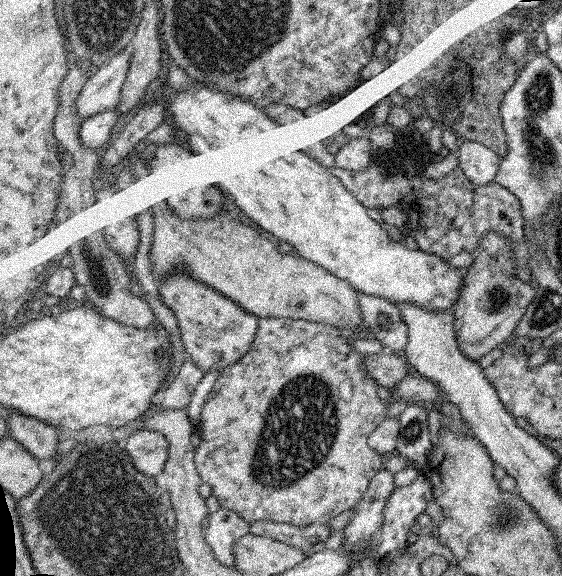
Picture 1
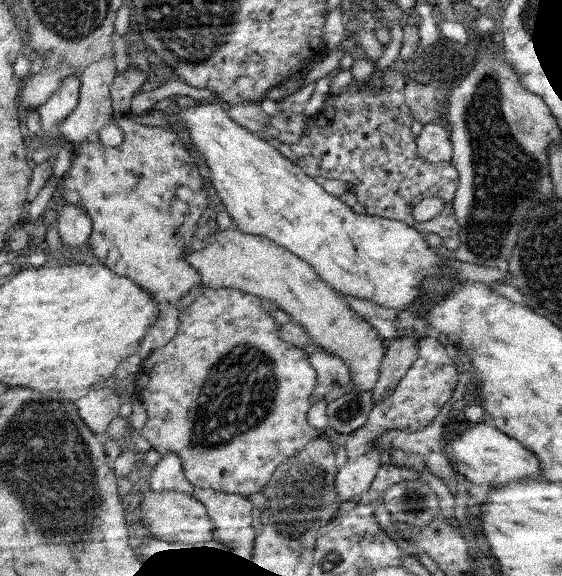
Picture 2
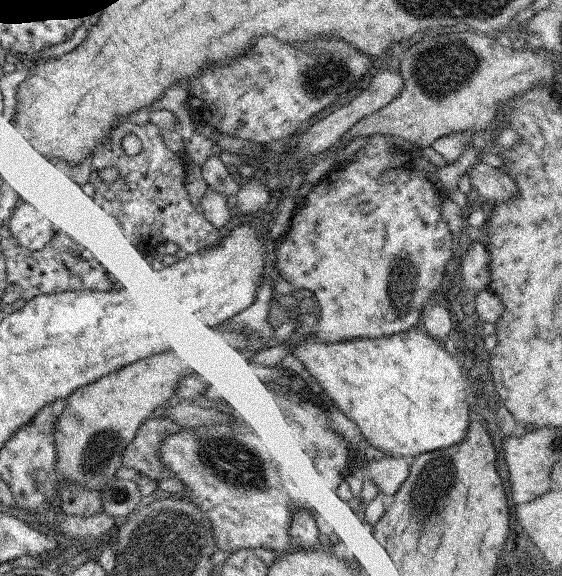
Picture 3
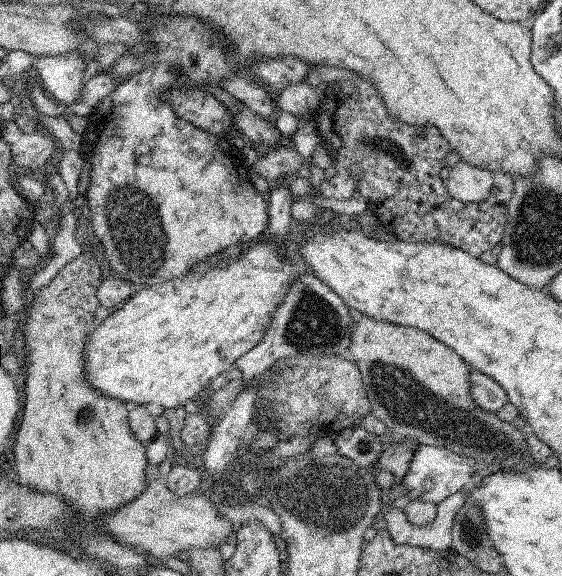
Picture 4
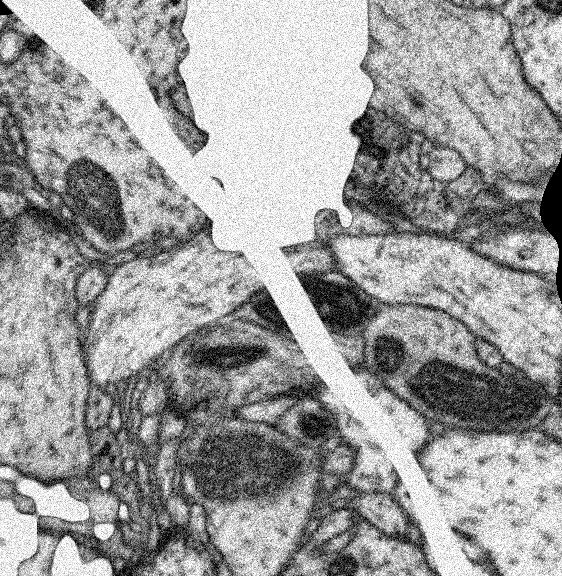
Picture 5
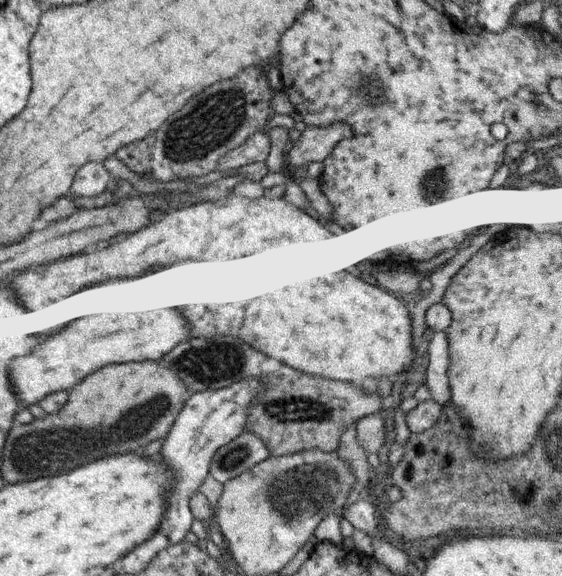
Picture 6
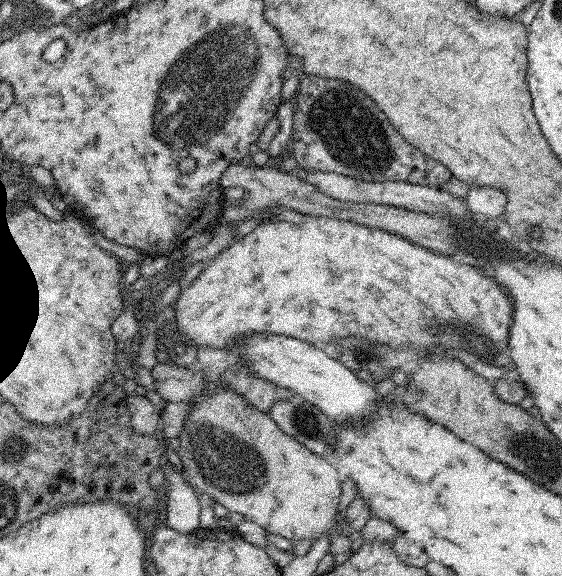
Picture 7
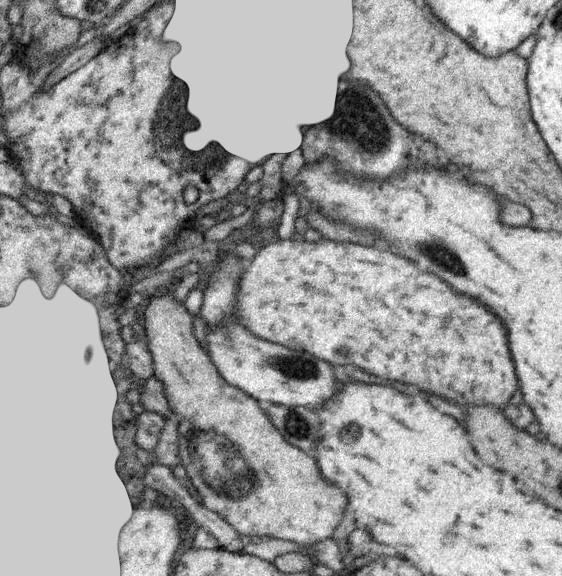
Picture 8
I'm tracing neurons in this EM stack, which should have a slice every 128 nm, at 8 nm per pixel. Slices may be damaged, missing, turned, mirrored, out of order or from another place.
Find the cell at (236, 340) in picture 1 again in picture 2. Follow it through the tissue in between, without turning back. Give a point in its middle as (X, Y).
(147, 198)

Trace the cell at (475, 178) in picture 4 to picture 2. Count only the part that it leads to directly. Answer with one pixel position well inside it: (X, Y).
(435, 143)

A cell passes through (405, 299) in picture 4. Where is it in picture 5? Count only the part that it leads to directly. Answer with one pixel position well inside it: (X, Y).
(515, 311)

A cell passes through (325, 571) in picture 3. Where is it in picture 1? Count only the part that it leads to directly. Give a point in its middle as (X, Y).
(257, 557)

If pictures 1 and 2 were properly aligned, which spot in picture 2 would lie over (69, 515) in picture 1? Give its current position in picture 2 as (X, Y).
(12, 478)

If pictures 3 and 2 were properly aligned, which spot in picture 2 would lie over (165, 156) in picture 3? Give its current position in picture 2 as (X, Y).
(329, 93)

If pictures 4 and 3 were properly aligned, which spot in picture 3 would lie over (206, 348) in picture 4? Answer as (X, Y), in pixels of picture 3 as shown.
(346, 391)

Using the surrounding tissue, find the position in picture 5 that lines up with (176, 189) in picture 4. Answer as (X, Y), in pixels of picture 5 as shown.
(139, 174)

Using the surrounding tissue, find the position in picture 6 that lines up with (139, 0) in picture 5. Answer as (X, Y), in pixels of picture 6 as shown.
(397, 24)

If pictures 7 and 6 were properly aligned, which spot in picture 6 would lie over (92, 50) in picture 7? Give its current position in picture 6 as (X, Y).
(472, 47)

